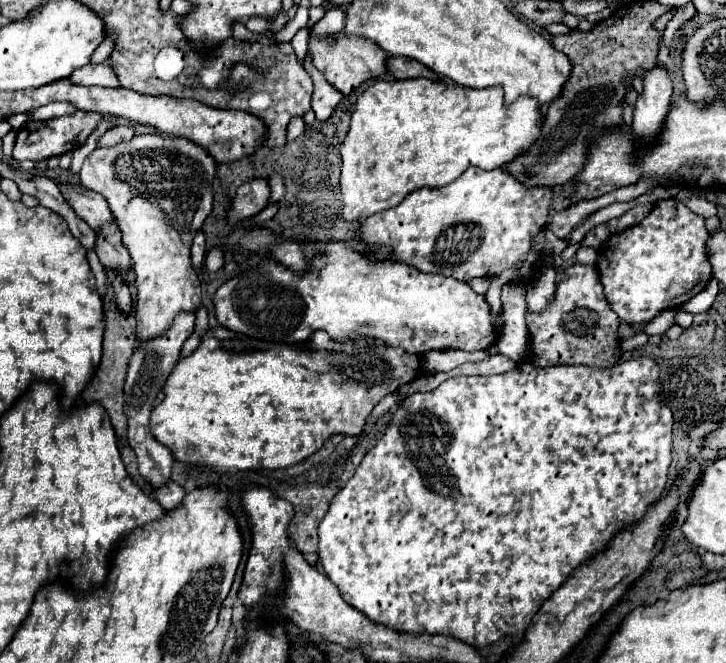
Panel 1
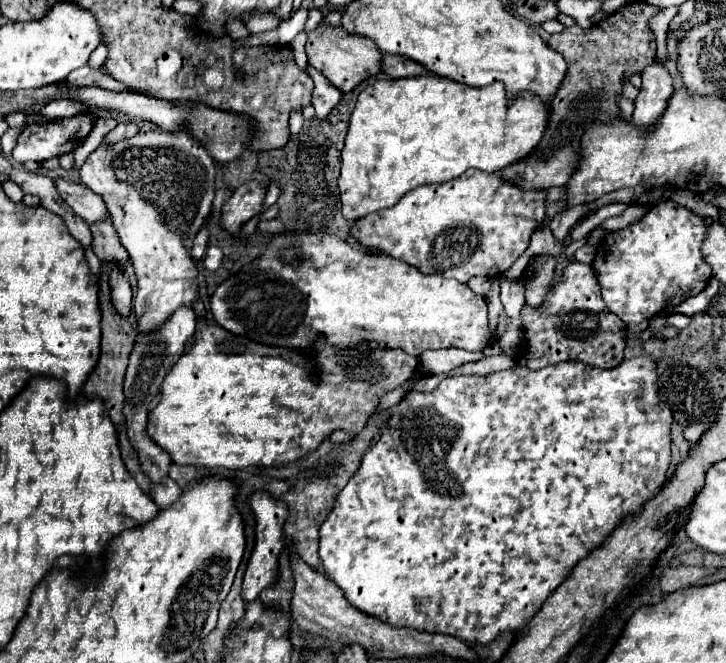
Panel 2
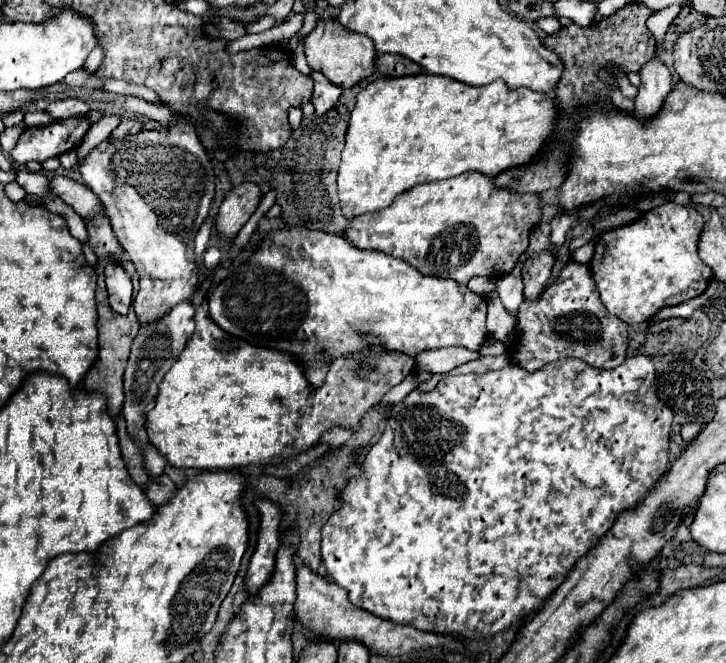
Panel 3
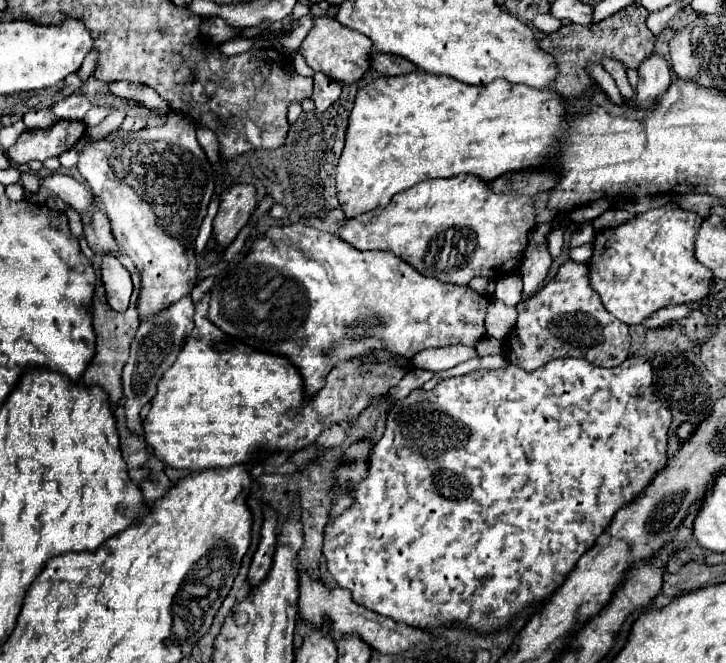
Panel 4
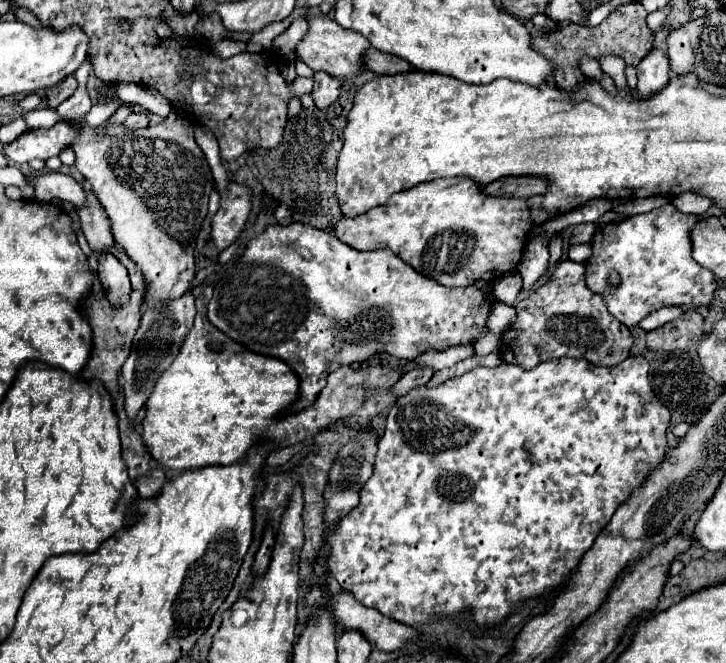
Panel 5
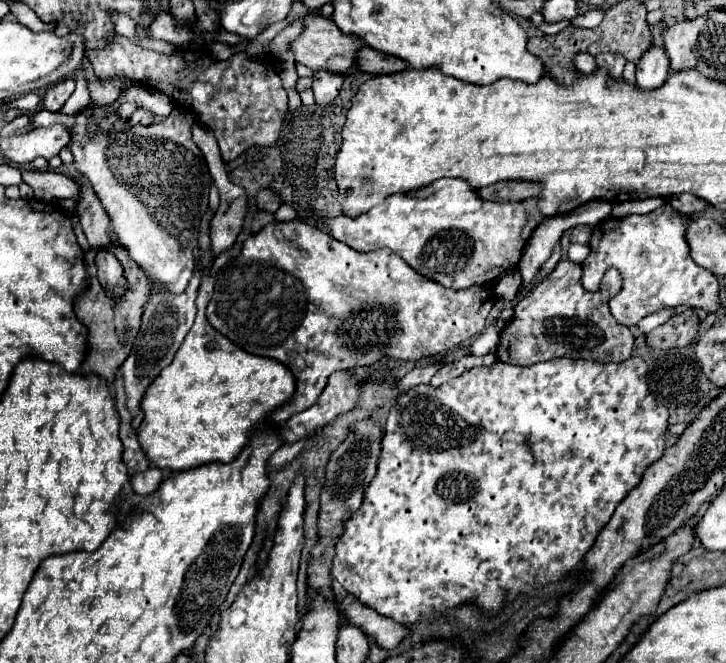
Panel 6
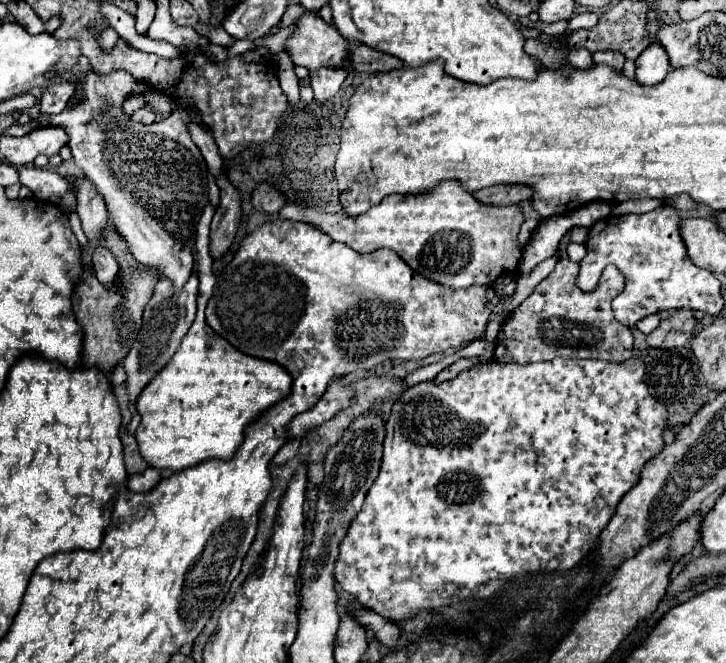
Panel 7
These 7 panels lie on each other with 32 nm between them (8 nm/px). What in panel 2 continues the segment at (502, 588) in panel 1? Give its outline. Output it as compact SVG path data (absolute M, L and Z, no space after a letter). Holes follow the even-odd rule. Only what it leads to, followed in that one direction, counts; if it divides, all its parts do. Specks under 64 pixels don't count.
M650 356L624 360L618 368L610 370L574 362L554 364L540 370L530 370L524 368L524 364L518 364L510 370L488 376L448 376L428 394L408 392L408 396L392 408L384 434L364 454L360 468L336 496L328 520L320 526L320 560L326 576L342 588L352 606L372 618L388 622L390 626L430 634L450 634L466 644L490 644L502 632L520 634L544 600L570 576L572 568L592 550L600 548L628 516L638 516L644 510L644 504L666 484L672 446L672 410L658 398L656 370L658 366Z

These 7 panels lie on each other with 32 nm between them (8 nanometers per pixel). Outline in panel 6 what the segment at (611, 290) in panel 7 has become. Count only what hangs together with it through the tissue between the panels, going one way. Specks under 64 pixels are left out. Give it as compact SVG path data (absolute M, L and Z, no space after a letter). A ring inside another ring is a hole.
M560 260L556 268L548 274L546 280L542 280L526 298L522 298L514 306L514 320L502 330L500 344L498 344L498 360L508 364L520 364L520 366L532 366L544 360L568 356L568 358L586 358L594 362L624 362L630 358L634 336L628 328L622 324L616 324L616 318L610 314L608 302L622 287L622 277L615 268L606 271L604 281L598 292L584 292L580 288L580 266L570 260Z

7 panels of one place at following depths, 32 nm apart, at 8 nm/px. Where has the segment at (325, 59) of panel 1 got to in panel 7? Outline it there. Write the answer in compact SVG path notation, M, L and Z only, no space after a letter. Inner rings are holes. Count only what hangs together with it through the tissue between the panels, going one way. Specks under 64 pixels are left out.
M306 12L298 18L298 32L286 42L294 64L316 68L346 68L350 56L350 42L336 32L318 12Z

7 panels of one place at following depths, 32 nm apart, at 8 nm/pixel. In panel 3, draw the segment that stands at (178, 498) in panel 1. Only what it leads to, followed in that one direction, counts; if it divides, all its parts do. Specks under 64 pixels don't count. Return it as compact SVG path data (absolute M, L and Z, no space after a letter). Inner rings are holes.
M162 474L160 478L148 482L146 496L152 500L152 504L164 506L164 504L168 504L168 500L172 500L172 496L176 494L176 490L178 490L178 486L166 474Z

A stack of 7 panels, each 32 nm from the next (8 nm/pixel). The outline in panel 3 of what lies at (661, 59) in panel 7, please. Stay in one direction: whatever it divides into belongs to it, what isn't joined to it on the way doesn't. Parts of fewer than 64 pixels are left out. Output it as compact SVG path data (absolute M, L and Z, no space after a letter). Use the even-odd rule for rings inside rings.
M652 58L644 68L640 70L642 84L638 88L638 96L634 98L634 118L636 120L652 120L658 110L662 108L662 102L672 92L672 76L662 60Z

